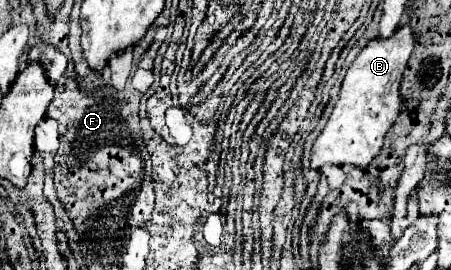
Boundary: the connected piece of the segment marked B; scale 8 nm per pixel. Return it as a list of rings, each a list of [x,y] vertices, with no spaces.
[[[410,26],[398,28],[386,40],[368,42],[354,62],[348,66],[344,82],[338,92],[336,106],[318,134],[310,150],[310,166],[320,170],[326,164],[336,166],[368,166],[370,160],[380,152],[384,134],[394,124],[400,112],[400,80],[406,68],[406,62],[412,54],[414,36]]]

